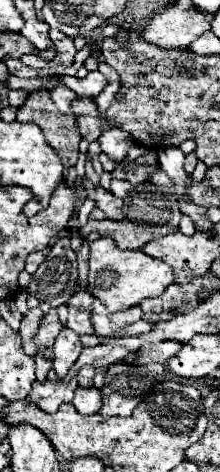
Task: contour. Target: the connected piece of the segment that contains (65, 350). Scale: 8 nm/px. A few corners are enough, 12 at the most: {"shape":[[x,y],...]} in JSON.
{"shape":[[62,328],[54,342],[58,378],[66,376],[84,346],[80,336]]}

